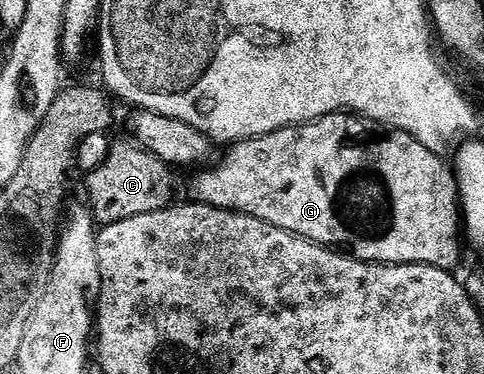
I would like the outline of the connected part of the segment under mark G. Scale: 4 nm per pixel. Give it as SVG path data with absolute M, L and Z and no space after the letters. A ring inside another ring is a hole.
M346 115L323 117L321 121L312 121L308 125L291 125L289 129L281 129L263 137L255 137L252 141L235 144L231 148L234 150L219 163L215 173L202 173L195 179L194 197L198 200L195 202L231 215L252 217L272 226L273 229L283 229L284 232L302 237L314 245L322 245L325 249L347 254L358 261L367 261L370 265L427 265L436 269L457 270L458 260L462 257L463 238L460 236L460 202L456 192L456 175L451 166L447 162L445 165L439 154L428 151L428 147L424 147L424 143L420 143L415 137L386 135L390 137L384 138L383 141L353 145L350 142L350 121L351 118Z

